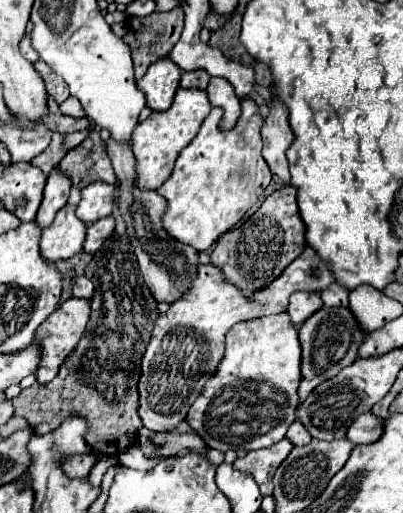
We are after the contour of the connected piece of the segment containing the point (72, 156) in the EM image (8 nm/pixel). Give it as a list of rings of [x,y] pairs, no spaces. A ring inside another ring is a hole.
[[[91,131],[89,139],[85,139],[81,145],[71,149],[57,167],[65,175],[69,175],[71,185],[79,189],[95,181],[103,181],[109,185],[115,183],[115,173],[107,157],[105,143],[101,141],[97,131]]]

